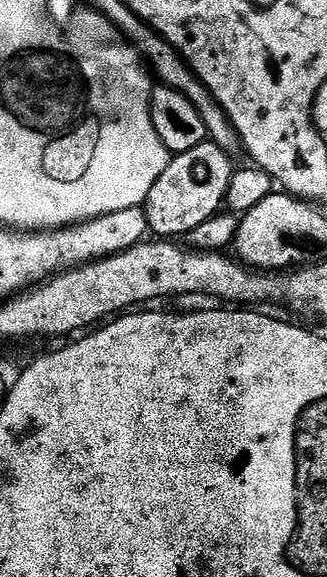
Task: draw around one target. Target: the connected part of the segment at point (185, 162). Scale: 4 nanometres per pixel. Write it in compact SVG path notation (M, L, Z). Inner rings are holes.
M212 142L195 146L195 150L176 153L167 170L159 174L159 182L151 186L151 194L143 205L150 233L157 238L185 238L195 226L222 211L235 171L235 164L229 160L232 160L230 153L219 150Z

